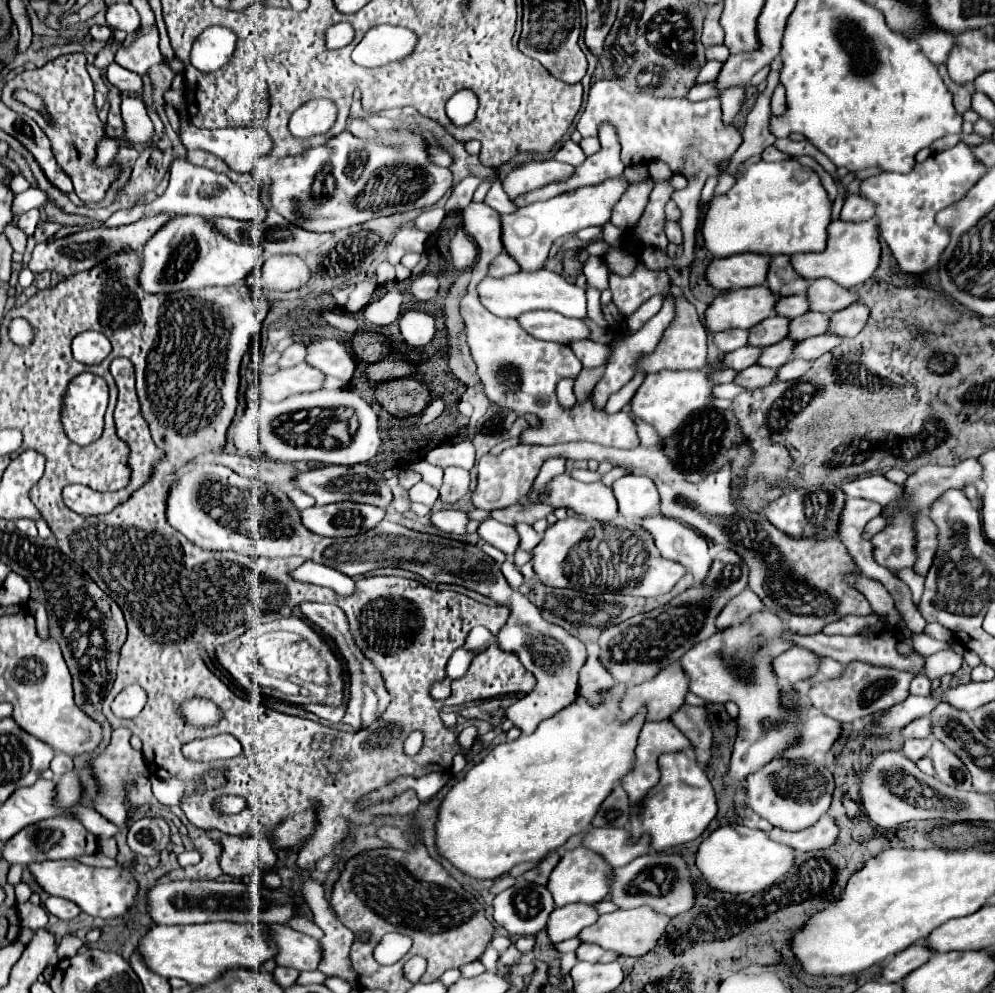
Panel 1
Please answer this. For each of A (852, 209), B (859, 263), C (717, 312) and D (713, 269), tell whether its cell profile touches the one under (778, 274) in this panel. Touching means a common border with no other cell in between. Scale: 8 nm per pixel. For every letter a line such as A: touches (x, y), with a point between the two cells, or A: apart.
A: apart
B: touches (796, 271)
C: touches (770, 291)
D: touches (767, 270)

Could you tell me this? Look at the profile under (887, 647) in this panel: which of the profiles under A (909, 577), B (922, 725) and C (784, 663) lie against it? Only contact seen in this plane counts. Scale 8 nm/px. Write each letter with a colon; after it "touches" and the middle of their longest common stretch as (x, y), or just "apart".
A: apart
B: apart
C: touches (807, 650)

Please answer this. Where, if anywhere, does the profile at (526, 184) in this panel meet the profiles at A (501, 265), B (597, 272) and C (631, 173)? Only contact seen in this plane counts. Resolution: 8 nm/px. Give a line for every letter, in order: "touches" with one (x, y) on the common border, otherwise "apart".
A: apart
B: apart
C: apart

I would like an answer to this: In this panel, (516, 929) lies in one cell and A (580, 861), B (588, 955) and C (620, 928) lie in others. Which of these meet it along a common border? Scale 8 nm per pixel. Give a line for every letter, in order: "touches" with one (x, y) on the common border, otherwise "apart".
A: touches (551, 895)
B: apart
C: apart

